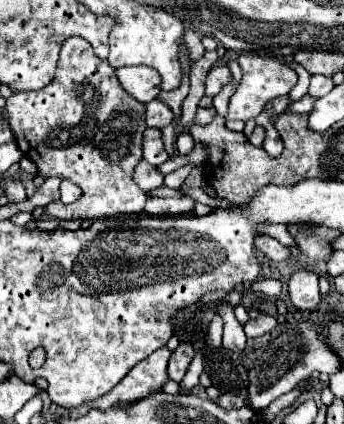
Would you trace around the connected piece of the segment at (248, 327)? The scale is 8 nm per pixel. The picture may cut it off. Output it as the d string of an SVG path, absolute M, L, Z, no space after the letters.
M264 315L264 317L256 317L256 319L250 319L246 325L244 325L244 331L246 331L246 337L254 339L254 337L260 337L268 331L272 331L274 327L278 325L278 321L270 315Z

